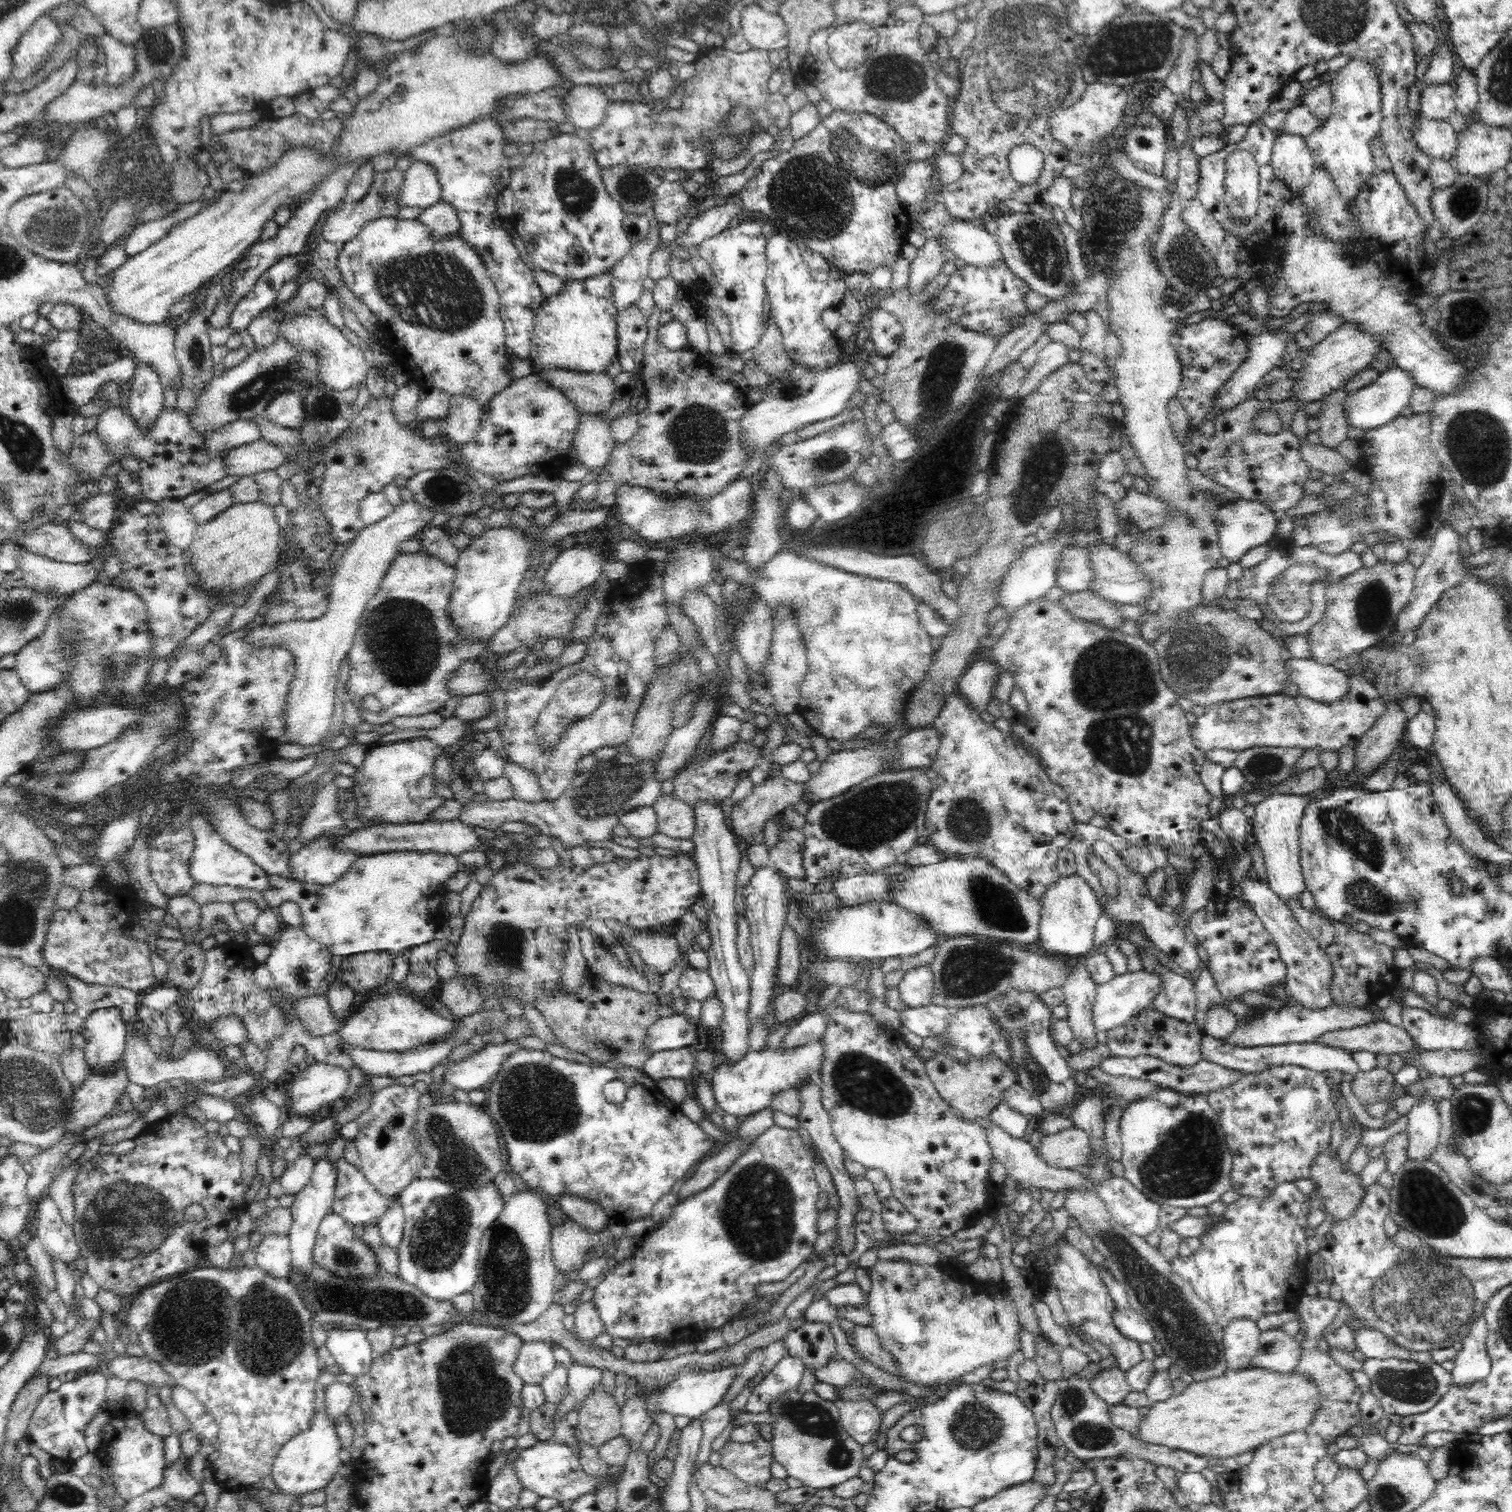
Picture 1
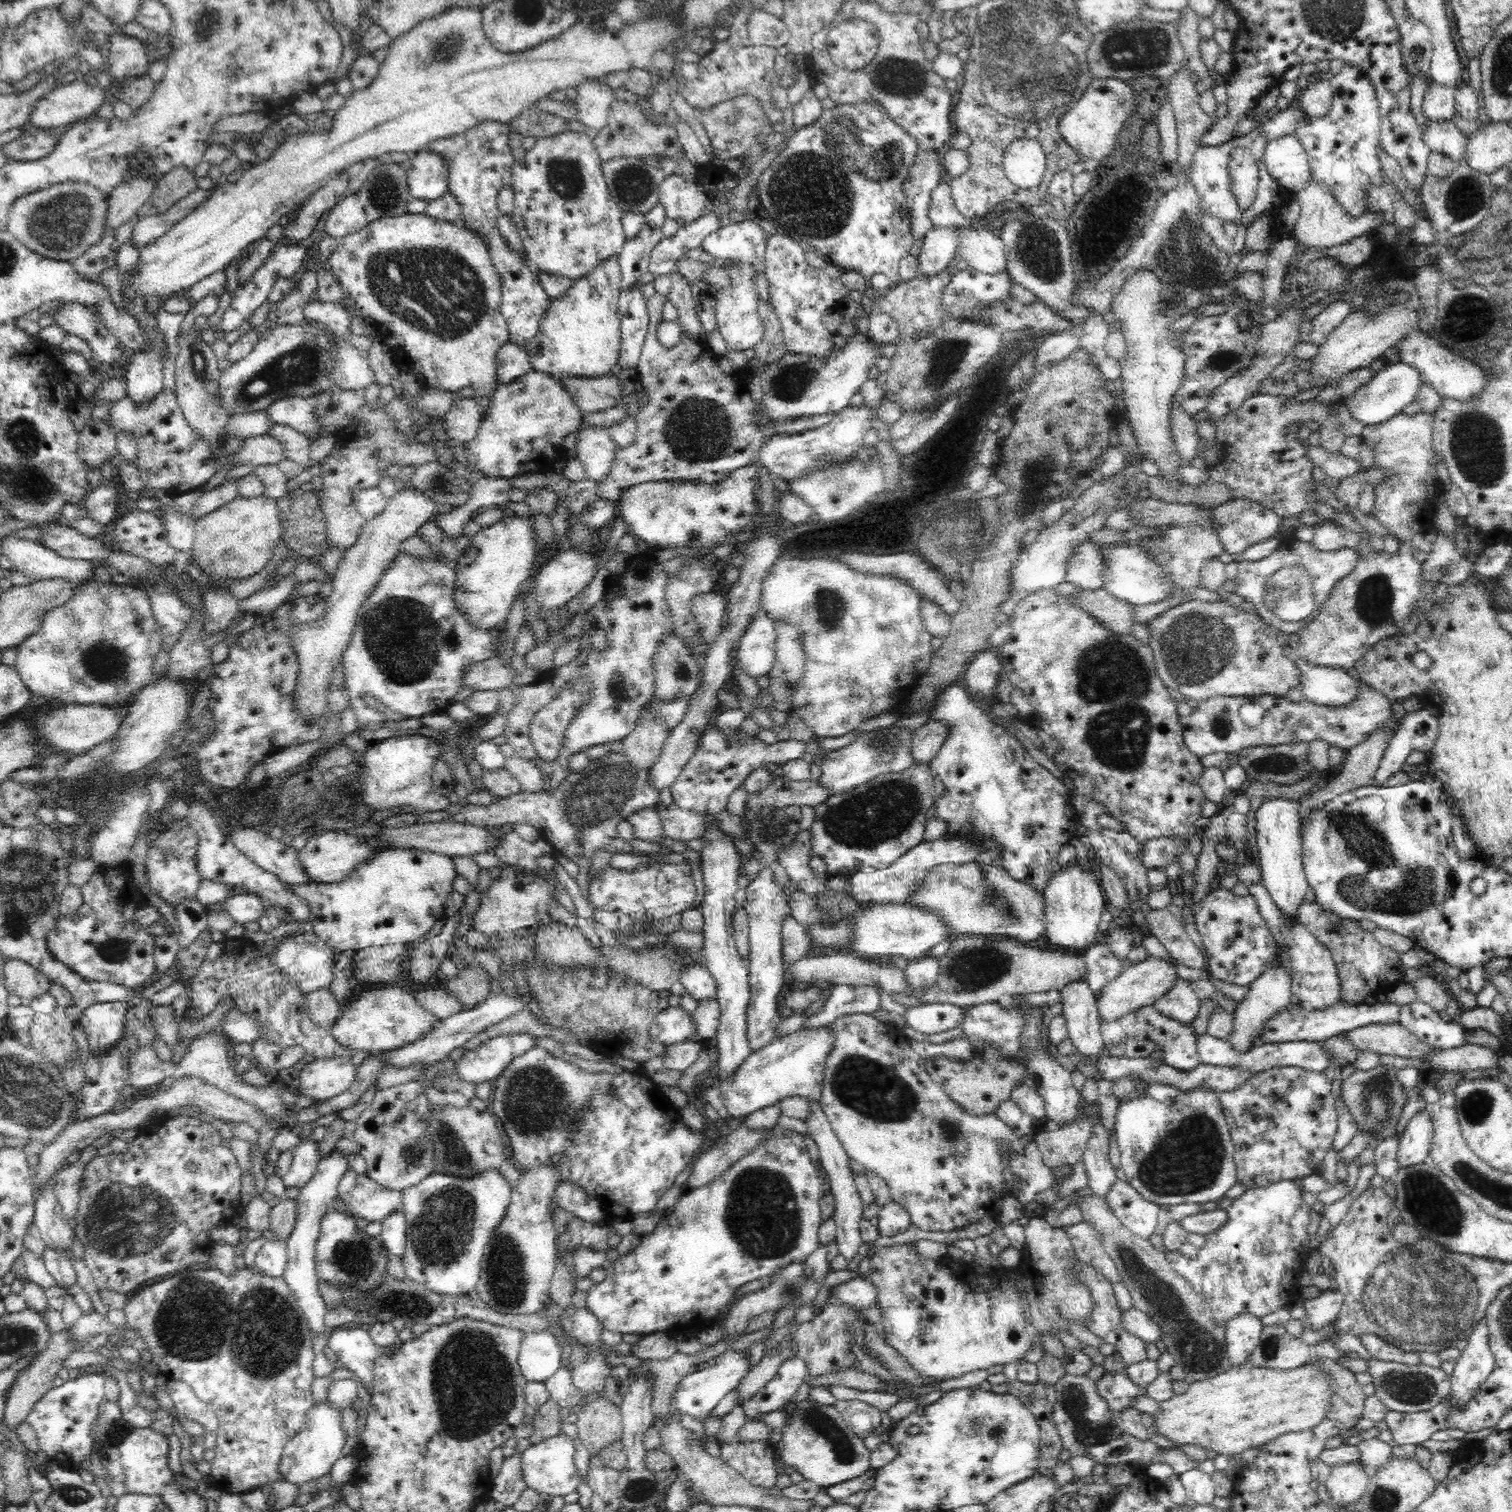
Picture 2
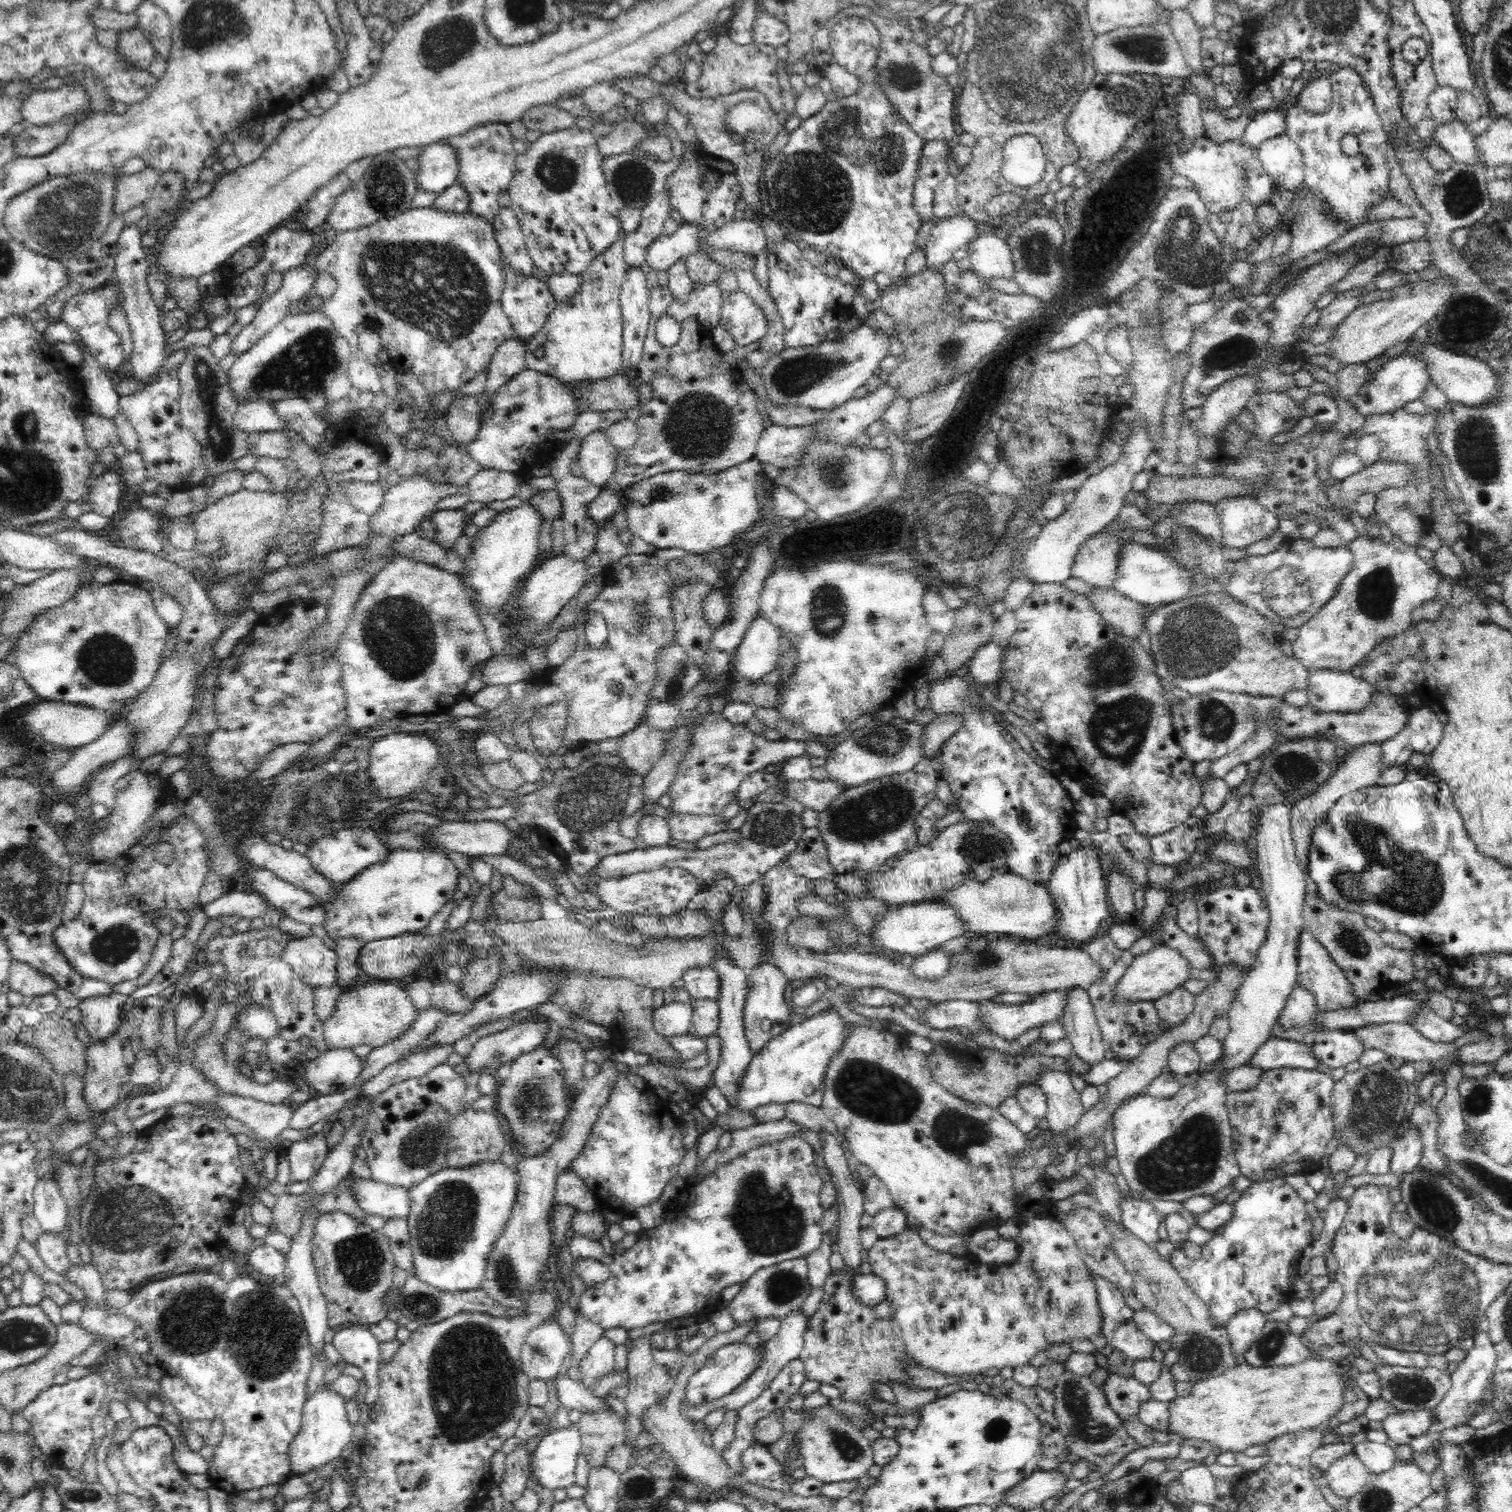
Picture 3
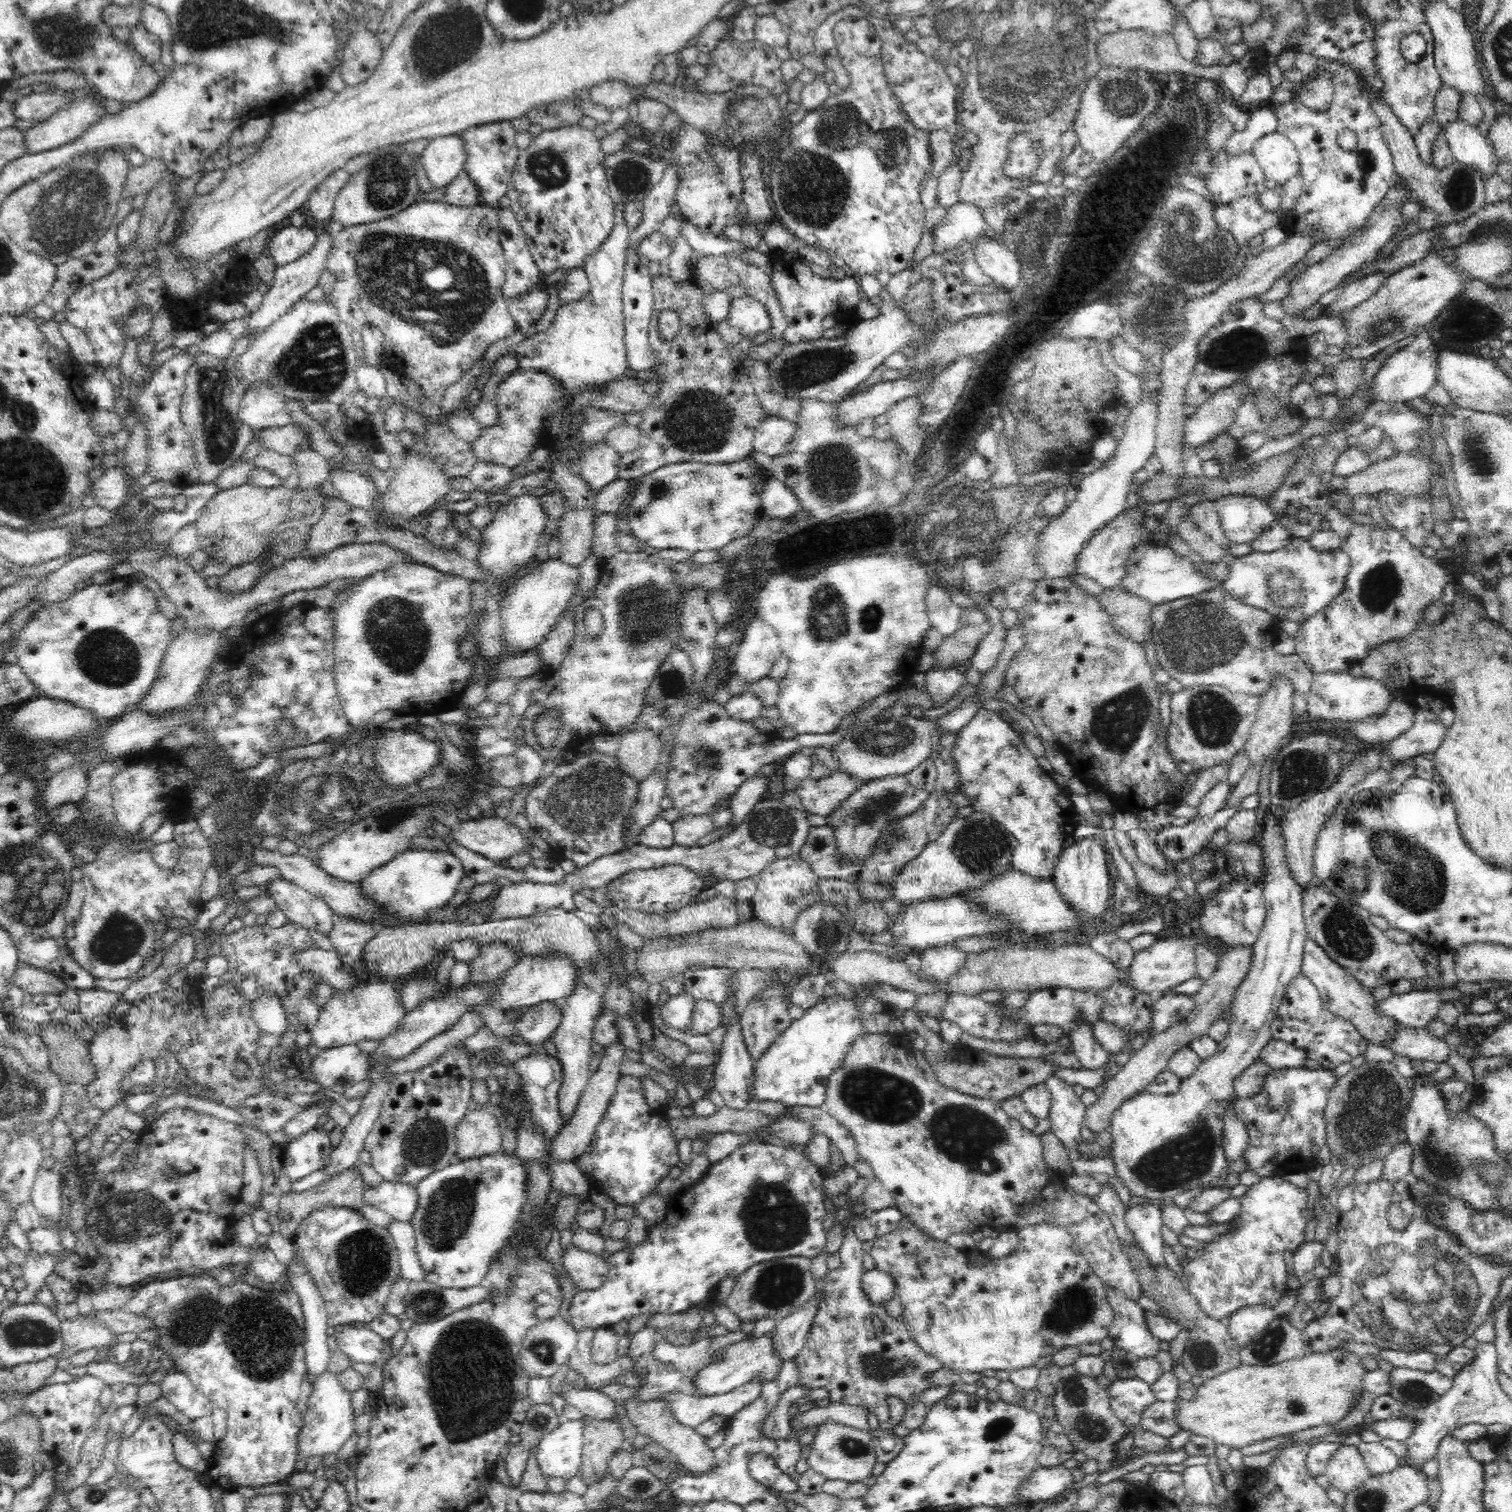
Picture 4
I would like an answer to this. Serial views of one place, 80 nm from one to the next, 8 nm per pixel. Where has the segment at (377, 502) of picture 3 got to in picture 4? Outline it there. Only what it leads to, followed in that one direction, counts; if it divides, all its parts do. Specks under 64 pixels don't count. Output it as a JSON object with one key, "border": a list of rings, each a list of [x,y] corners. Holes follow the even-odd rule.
{"border":[[[328,469],[328,477],[338,490],[339,499],[363,511],[370,510],[380,495],[371,479],[362,476],[358,471]]]}

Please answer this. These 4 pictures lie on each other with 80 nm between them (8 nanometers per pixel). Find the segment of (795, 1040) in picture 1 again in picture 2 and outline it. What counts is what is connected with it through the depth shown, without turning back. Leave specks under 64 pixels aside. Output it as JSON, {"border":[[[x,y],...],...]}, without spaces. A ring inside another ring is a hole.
{"border":[[[834,986],[831,996],[818,1013],[810,1015],[800,1029],[832,1024],[844,1014],[871,1014],[880,1010],[880,992],[869,986]]]}

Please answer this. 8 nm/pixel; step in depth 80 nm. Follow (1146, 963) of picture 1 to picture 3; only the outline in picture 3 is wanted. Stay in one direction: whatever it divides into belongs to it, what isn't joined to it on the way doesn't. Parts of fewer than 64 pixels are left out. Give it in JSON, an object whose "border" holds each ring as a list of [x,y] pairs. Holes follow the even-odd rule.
{"border":[[[1179,987],[1155,1000],[1154,1004],[1157,1008],[1159,1024],[1169,1029],[1180,1024],[1193,1011],[1195,995]]]}

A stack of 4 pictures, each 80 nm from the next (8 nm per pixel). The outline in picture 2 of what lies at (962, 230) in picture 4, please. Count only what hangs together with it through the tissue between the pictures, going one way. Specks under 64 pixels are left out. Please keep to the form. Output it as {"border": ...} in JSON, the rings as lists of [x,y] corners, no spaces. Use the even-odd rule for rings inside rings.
{"border":[[[956,227],[932,228],[926,233],[922,251],[918,255],[918,276],[936,276],[948,268],[959,248],[959,230]]]}

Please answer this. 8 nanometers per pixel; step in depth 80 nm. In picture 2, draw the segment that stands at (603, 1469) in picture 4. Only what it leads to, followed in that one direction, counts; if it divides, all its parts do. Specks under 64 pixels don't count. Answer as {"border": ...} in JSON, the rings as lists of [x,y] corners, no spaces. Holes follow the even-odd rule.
{"border":[[[599,1397],[577,1413],[578,1438],[592,1457],[599,1456],[604,1446],[618,1442],[623,1435],[621,1408]]]}

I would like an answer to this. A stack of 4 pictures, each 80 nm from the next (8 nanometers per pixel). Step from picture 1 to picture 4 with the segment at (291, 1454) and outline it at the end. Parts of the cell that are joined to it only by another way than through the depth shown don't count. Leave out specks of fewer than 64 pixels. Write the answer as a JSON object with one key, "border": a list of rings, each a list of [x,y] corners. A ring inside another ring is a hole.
{"border":[[[324,1371],[313,1384],[313,1391],[309,1396],[305,1421],[298,1438],[298,1461],[305,1458],[309,1462],[313,1456],[337,1453],[344,1442],[355,1433],[354,1409],[352,1409],[350,1391],[346,1391],[339,1374]]]}

